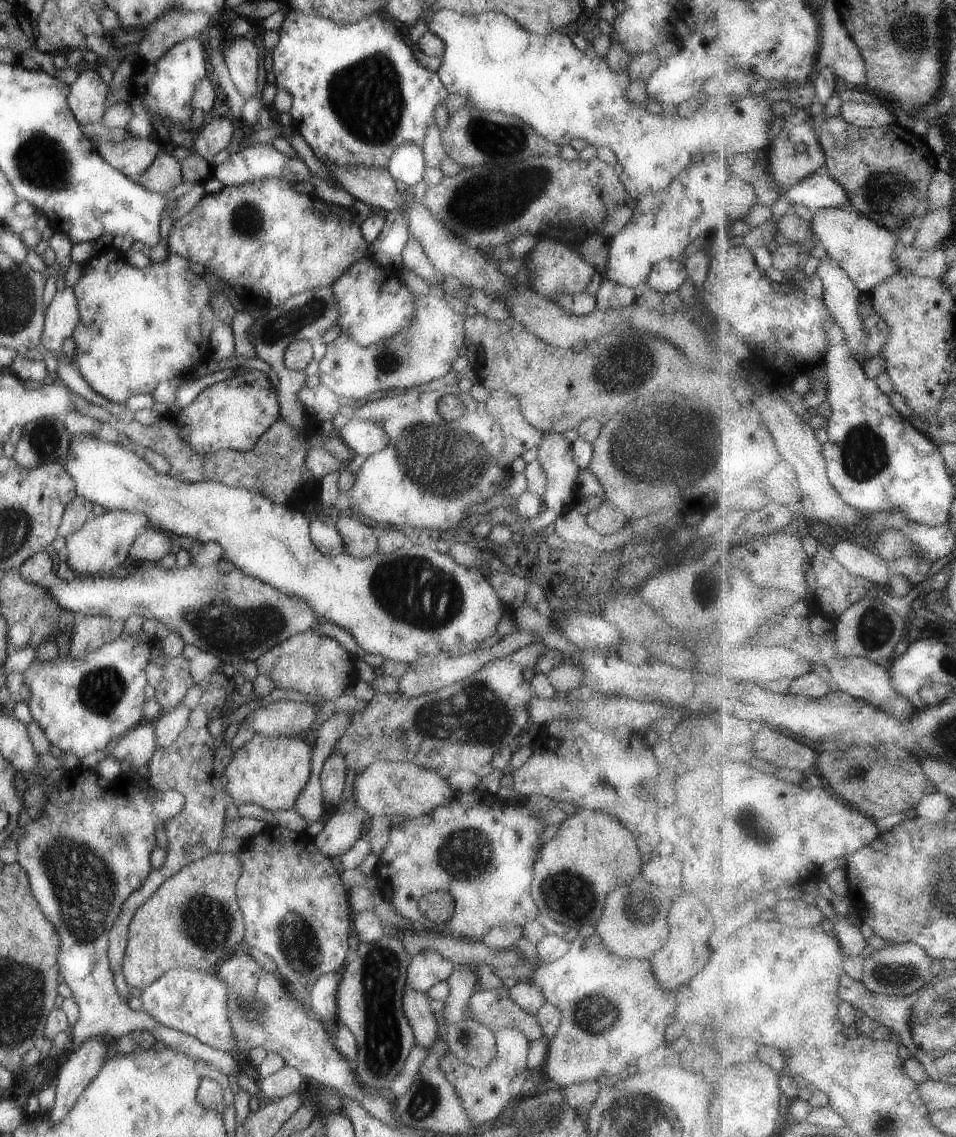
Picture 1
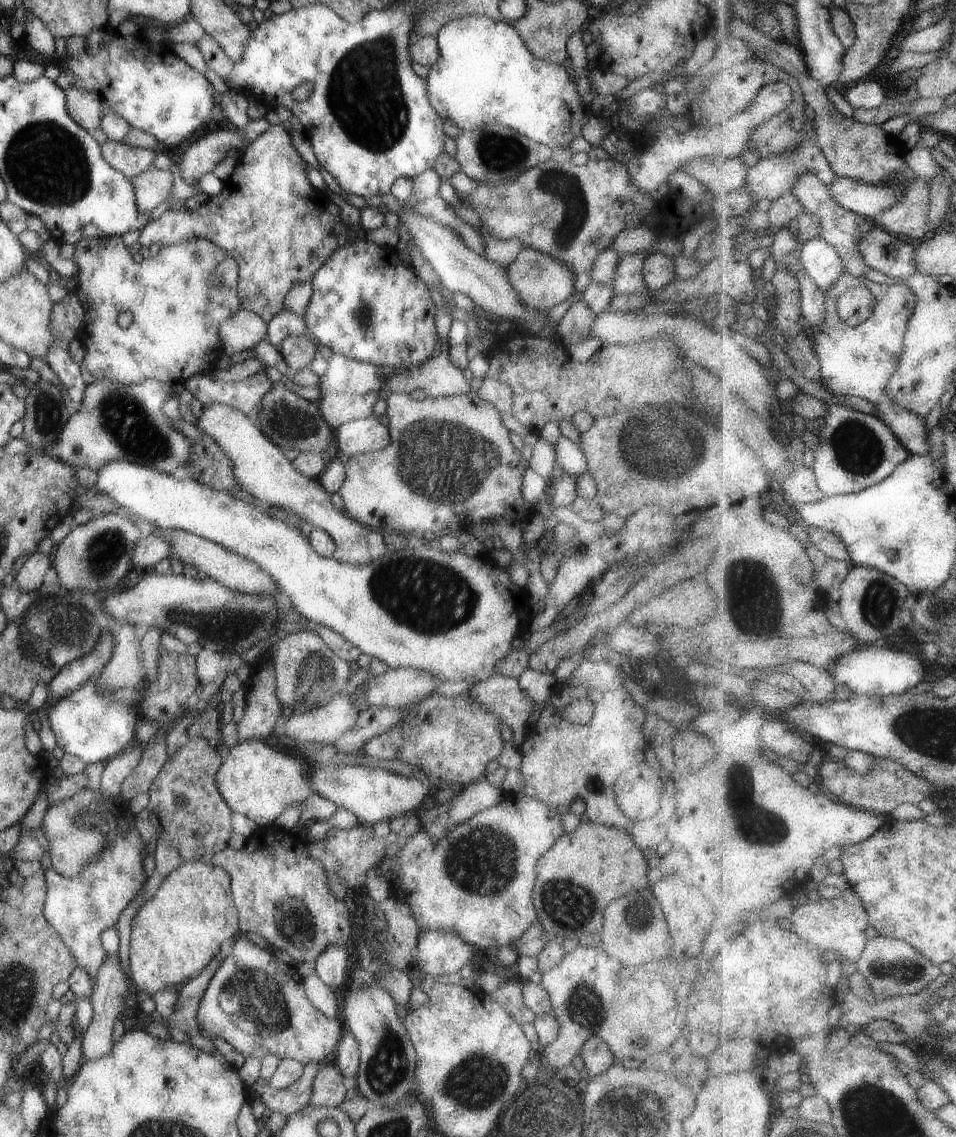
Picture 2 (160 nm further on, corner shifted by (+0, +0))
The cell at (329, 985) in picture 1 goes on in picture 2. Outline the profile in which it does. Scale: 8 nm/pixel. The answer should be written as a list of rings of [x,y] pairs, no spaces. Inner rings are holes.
[[[327,945],[315,960],[314,971],[317,978],[331,990],[346,985],[347,978],[347,952],[343,945]]]

